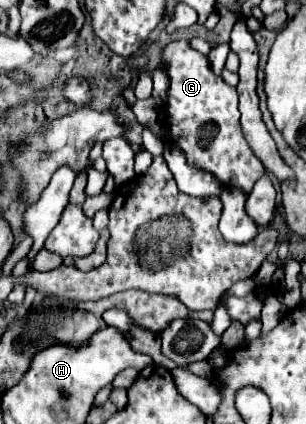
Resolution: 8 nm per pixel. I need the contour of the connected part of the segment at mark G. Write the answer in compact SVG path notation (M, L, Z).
M185 39L171 41L169 45L163 47L163 55L161 55L159 67L169 77L169 91L167 91L167 95L169 95L169 99L167 99L167 141L177 143L181 147L181 151L185 151L185 157L189 159L189 165L207 169L223 185L239 187L239 189L245 189L245 193L249 193L253 189L253 185L265 175L265 167L253 155L249 143L245 141L245 137L241 133L239 109L237 109L237 105L239 105L237 91L233 87L229 87L221 77L213 75L213 71L209 69L207 57L197 53L195 49L191 49Z

